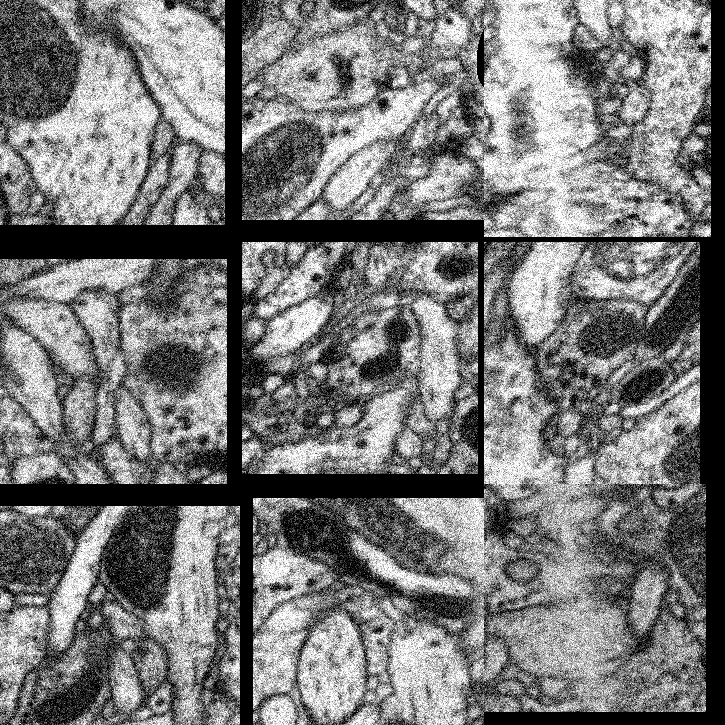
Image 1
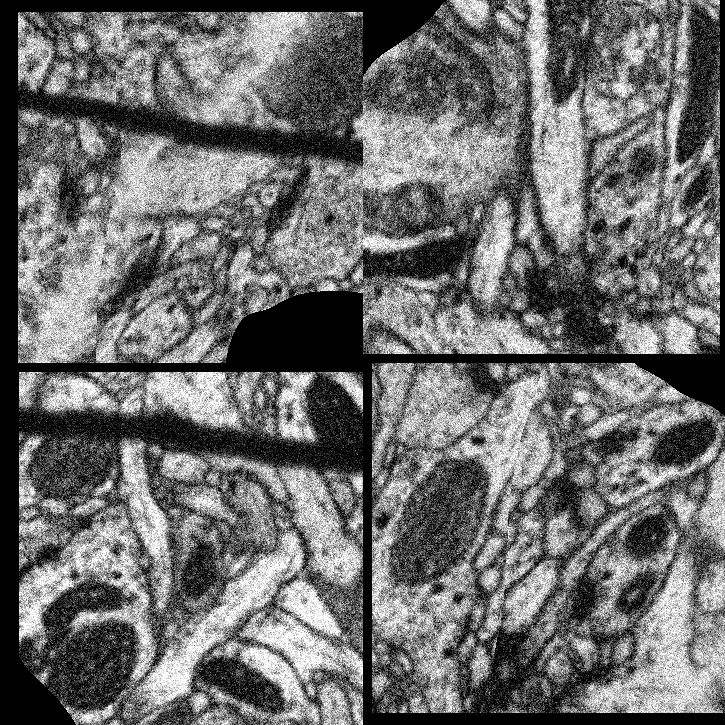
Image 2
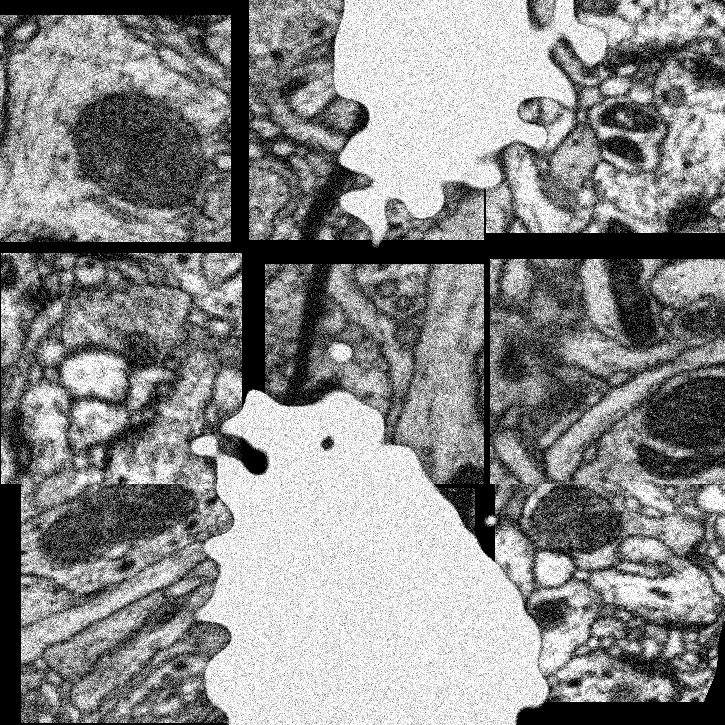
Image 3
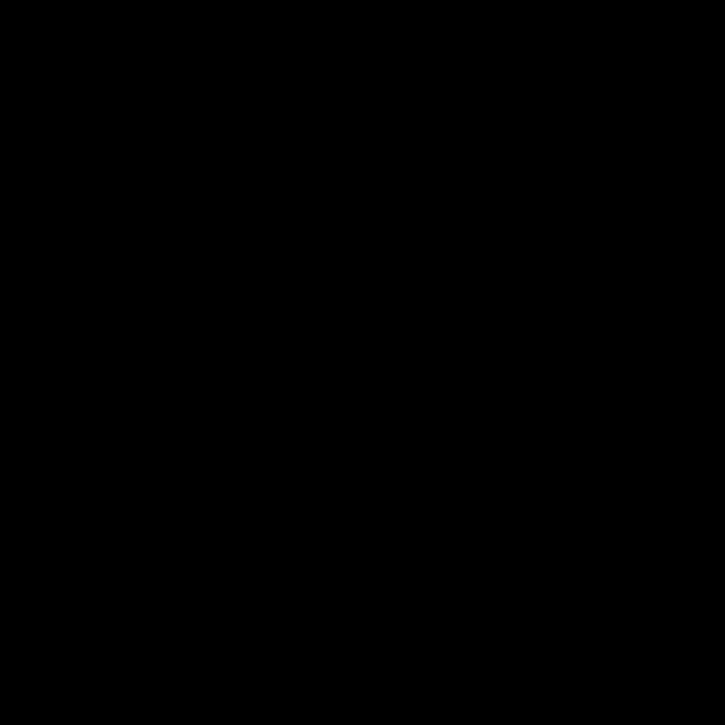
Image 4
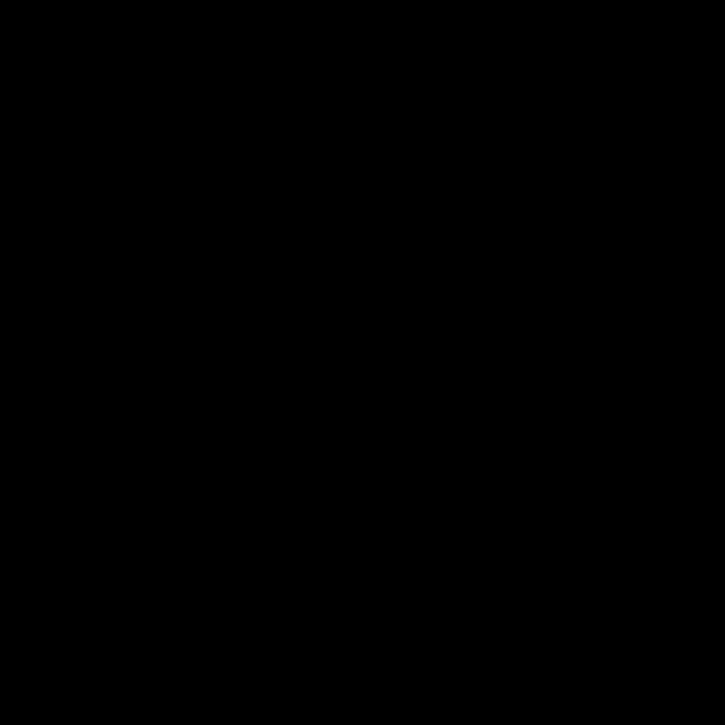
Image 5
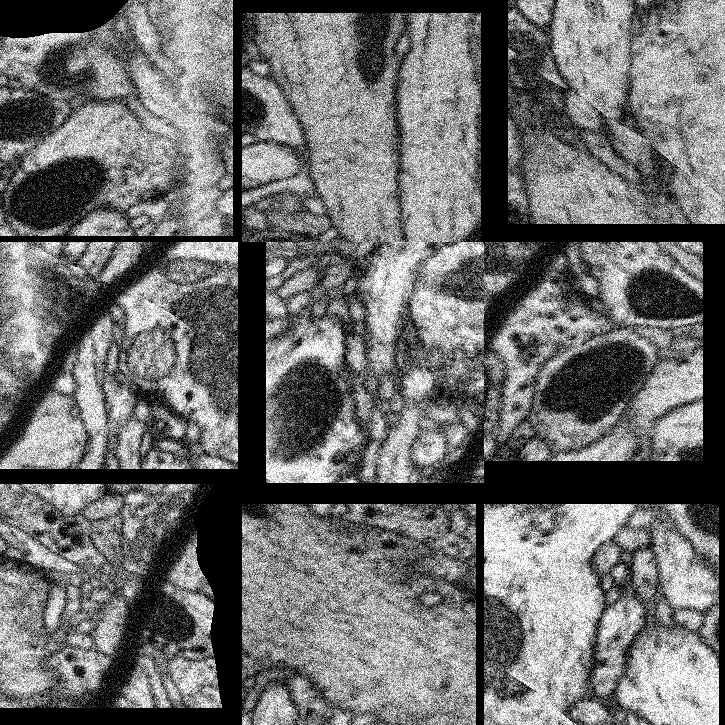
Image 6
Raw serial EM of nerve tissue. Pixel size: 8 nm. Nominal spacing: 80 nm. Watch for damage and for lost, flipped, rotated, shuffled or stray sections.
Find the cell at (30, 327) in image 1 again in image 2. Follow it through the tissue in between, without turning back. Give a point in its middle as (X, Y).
(304, 650)

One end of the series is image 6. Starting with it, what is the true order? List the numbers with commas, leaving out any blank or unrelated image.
6, 3, 2, 1

